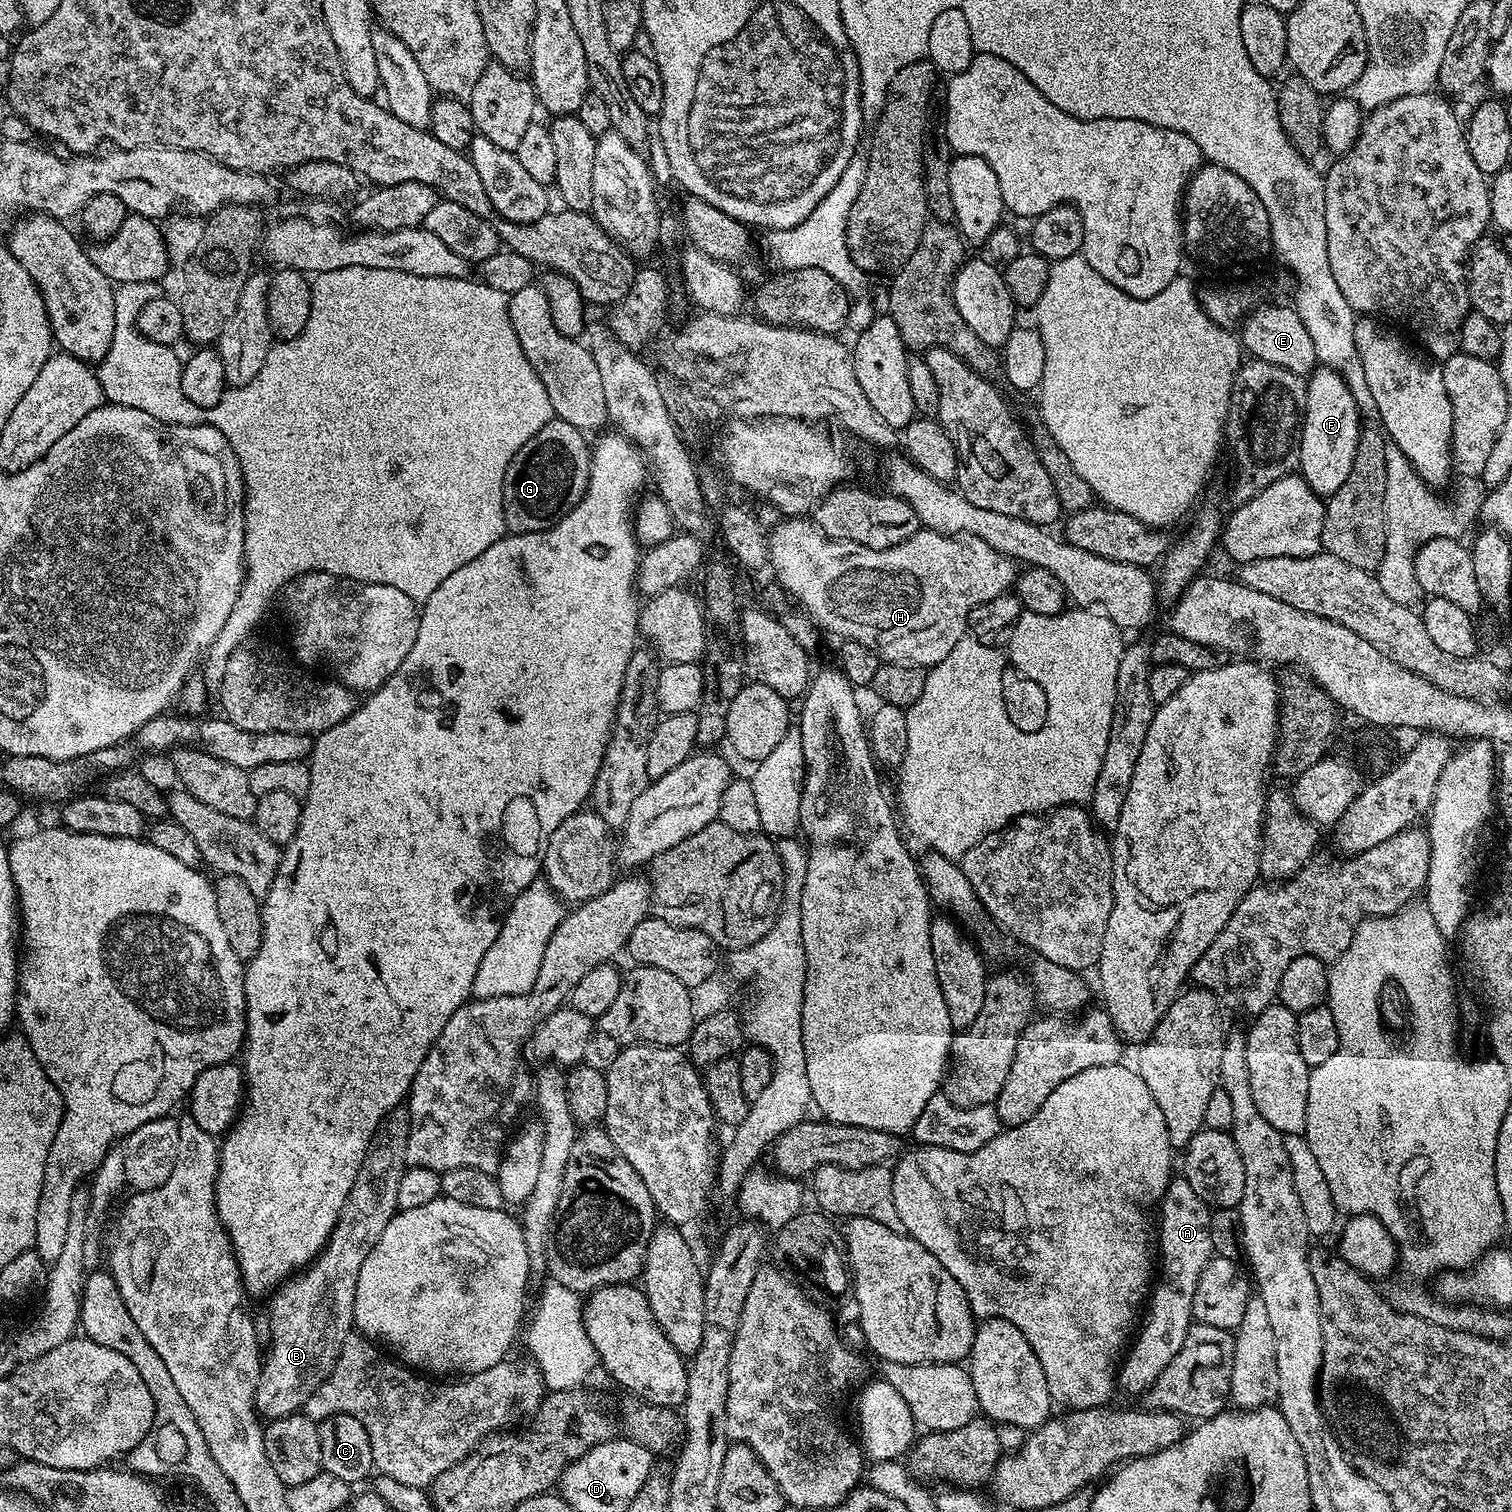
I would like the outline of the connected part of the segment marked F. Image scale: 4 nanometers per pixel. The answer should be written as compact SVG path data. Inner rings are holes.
M1320 366L1307 377L1308 393L1304 425L1300 428L1299 475L1321 498L1333 496L1346 482L1346 474L1354 466L1354 454L1360 441L1362 417L1350 386L1335 368Z

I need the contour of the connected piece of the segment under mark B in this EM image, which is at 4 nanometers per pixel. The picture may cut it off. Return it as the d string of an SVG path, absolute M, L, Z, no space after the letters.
M403 1107L396 1108L378 1126L366 1150L366 1158L362 1158L362 1170L358 1170L354 1190L350 1190L350 1198L346 1198L346 1206L342 1206L342 1214L330 1234L328 1245L307 1268L281 1284L275 1295L271 1297L271 1300L273 1299L272 1310L270 1310L272 1339L267 1345L266 1355L262 1360L260 1385L256 1391L256 1411L261 1417L277 1420L283 1416L297 1415L310 1398L310 1394L314 1394L314 1390L318 1390L318 1386L328 1377L330 1370L334 1370L346 1338L353 1335L354 1298L358 1290L358 1274L362 1274L362 1262L366 1262L370 1250L378 1246L378 1238L382 1238L382 1230L386 1230L386 1226L390 1226L390 1222L396 1217L398 1182L402 1182L404 1169L409 1167L406 1154L409 1138L408 1113Z

